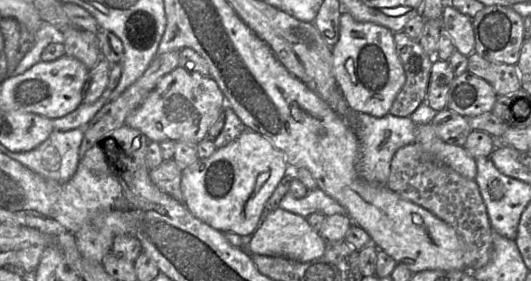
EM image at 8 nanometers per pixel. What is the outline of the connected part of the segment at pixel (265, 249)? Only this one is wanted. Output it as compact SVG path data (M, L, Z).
M279 207L269 213L253 233L248 251L252 255L284 256L300 262L309 262L323 257L326 247L326 242L308 224L307 219Z

